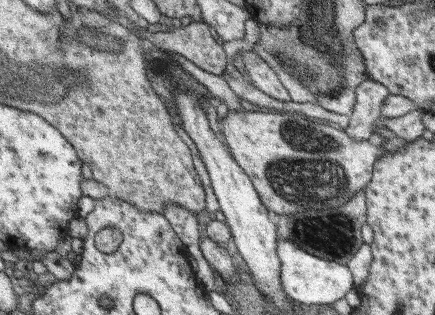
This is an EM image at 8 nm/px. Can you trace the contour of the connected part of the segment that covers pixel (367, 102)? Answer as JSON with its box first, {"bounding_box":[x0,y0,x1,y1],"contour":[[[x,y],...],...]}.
{"bounding_box":[345,80,388,140],"contour":[[[365,80],[355,89],[355,103],[348,115],[348,125],[345,131],[351,138],[368,140],[373,133],[373,124],[380,119],[381,105],[388,97],[388,91],[373,80]]]}

